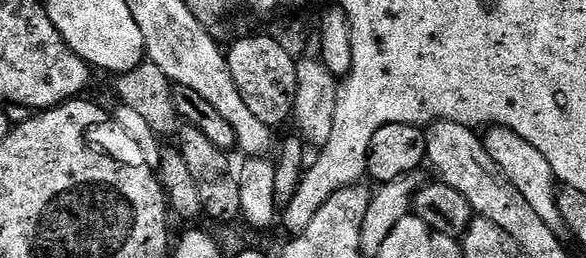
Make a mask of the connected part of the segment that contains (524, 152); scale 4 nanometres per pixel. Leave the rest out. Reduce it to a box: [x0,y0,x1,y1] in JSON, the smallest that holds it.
[483,127,567,237]

